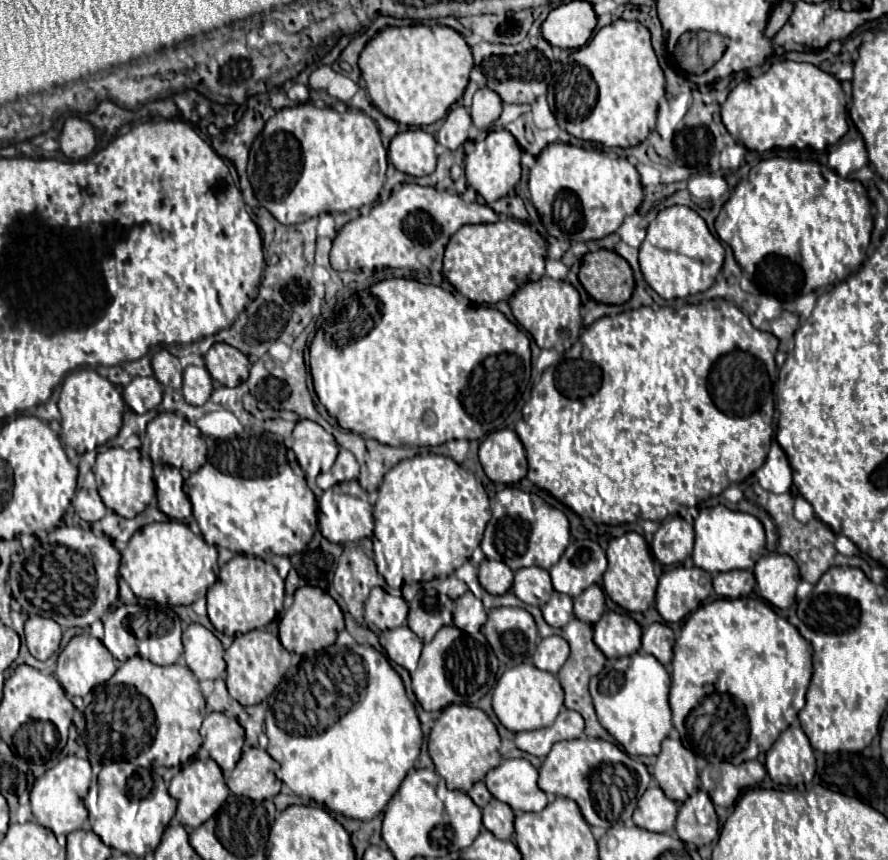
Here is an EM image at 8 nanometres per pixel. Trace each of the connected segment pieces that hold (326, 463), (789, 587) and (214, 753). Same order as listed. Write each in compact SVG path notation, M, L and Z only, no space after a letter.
M309 419L297 421L293 429L293 453L307 479L315 479L321 471L329 471L339 445L333 435L327 433L321 425Z
M765 555L757 561L753 573L759 585L759 595L763 599L767 599L777 609L791 607L799 585L799 567L789 555Z
M211 713L201 725L201 737L203 749L209 753L209 757L225 773L229 773L241 757L241 747L245 741L241 725L235 719L225 717L223 713Z

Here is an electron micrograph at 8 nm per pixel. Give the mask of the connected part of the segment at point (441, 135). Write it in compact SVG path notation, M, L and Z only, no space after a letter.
M455 107L449 111L445 123L437 131L435 139L447 149L457 149L467 141L467 131L471 127L471 117L465 107Z

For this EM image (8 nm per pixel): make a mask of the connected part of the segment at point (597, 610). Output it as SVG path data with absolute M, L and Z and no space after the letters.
M599 585L585 589L577 599L573 599L573 603L575 603L575 617L591 625L597 623L597 619L605 611L605 595Z

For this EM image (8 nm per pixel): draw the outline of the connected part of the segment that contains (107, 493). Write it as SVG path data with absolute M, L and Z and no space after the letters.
M111 447L105 453L97 455L97 463L93 467L99 495L107 509L113 509L121 517L135 517L139 515L147 503L155 497L155 481L153 481L153 464L143 457L137 449L125 451L121 447Z

